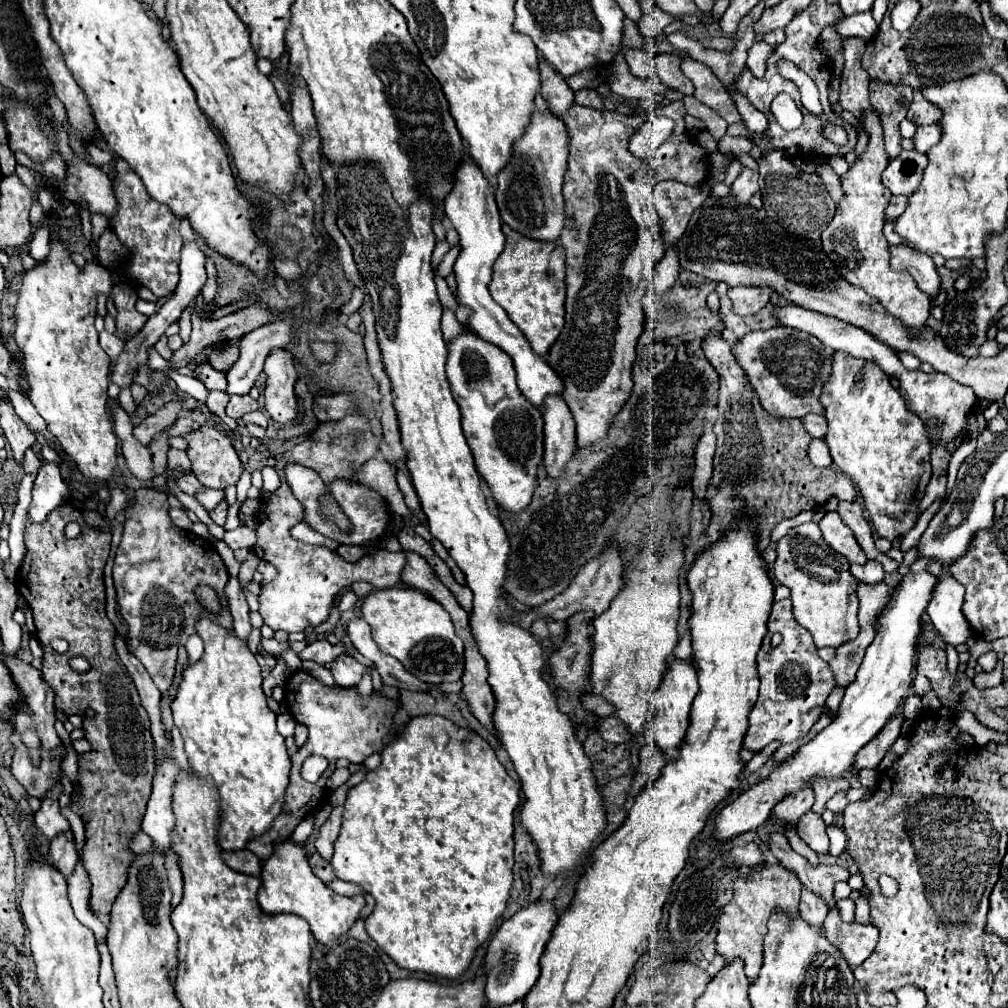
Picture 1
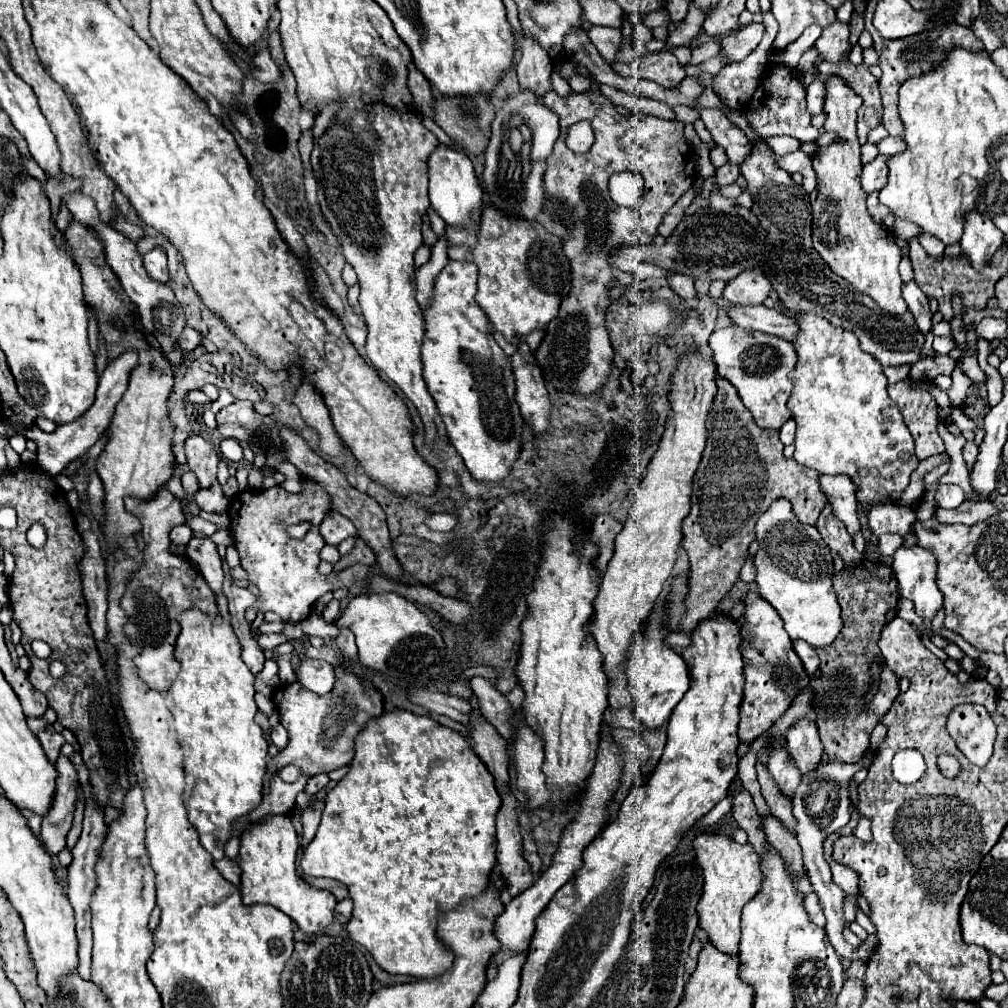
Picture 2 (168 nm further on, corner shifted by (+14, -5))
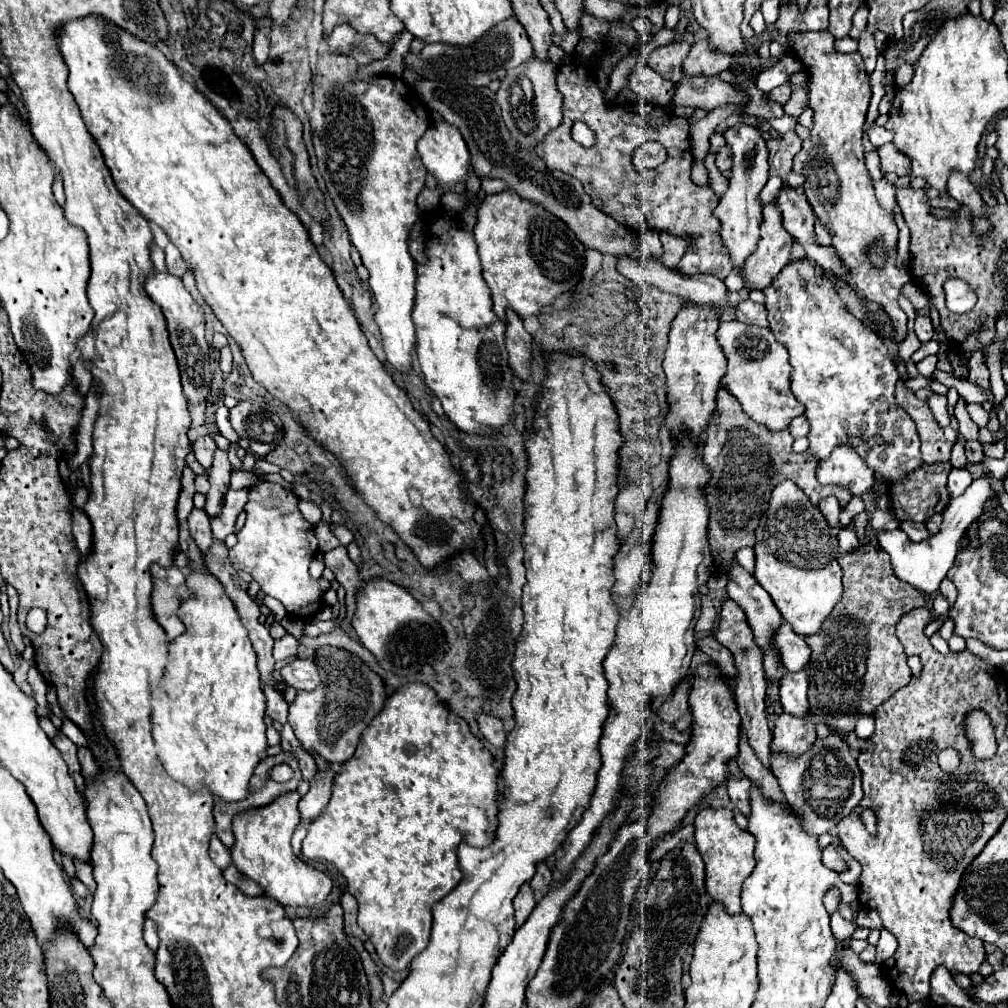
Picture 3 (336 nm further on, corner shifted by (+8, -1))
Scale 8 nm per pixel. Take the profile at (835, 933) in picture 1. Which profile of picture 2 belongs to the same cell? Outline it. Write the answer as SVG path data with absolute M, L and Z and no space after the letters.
M814 892L804 900L804 908L806 908L806 912L808 912L810 920L812 920L816 926L820 926L820 928L824 928L824 926L826 926L826 918L824 918L822 906L820 906L818 896L816 896Z

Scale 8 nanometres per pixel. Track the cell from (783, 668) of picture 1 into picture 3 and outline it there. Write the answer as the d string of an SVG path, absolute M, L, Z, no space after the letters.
M736 562L736 566L732 566L732 570L728 570L726 592L728 592L728 596L744 610L744 614L746 614L746 618L748 618L748 622L750 622L750 628L754 630L754 638L756 638L758 646L764 650L764 672L766 672L766 676L768 676L770 680L780 680L786 670L784 670L784 668L780 666L780 662L776 660L778 656L776 656L776 652L772 650L772 642L770 642L770 640L772 640L772 634L774 634L774 630L778 628L778 624L780 624L782 620L780 620L780 614L778 614L774 602L768 598L768 592L766 592L766 590L756 582L756 578L754 578L750 572L746 572L738 562Z

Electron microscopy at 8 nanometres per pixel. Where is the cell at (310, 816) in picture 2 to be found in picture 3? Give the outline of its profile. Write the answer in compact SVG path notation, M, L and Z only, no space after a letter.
M320 770L312 782L308 794L300 800L300 814L306 820L314 820L320 816L322 808L328 804L328 798L332 794L332 780L334 780L334 770Z

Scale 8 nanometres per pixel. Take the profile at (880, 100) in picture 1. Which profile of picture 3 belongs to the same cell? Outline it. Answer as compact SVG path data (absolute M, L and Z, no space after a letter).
M862 30L860 34L860 40L858 40L858 52L862 54L864 58L864 64L866 64L866 72L868 76L874 72L876 68L876 58L878 58L878 50L874 46L874 34L868 32L868 30Z

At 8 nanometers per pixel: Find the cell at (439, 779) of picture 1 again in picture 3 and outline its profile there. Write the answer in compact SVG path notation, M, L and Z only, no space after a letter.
M412 682L412 684L398 688L394 694L390 694L386 698L384 710L380 710L380 714L376 714L376 718L370 722L370 726L362 732L354 756L342 764L340 772L334 778L332 788L334 790L332 790L330 802L322 810L322 816L308 826L308 834L302 842L302 854L310 860L328 860L338 868L338 872L342 876L346 876L348 892L358 902L358 926L364 930L364 934L374 944L380 960L390 970L408 970L410 962L428 946L430 930L432 930L432 904L436 900L444 898L462 880L462 872L460 872L458 860L456 860L458 844L468 842L470 846L484 848L494 838L496 794L498 794L498 770L494 766L494 756L490 754L490 750L486 750L486 746L480 742L480 738L476 738L470 732L470 726L466 724L466 720L456 716L454 712L450 712L448 706L436 696L436 692L430 686L426 686L424 682Z

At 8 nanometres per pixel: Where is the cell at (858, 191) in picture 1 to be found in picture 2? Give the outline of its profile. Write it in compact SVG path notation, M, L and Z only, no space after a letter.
M830 76L826 80L826 102L824 114L826 130L834 130L838 138L828 148L820 148L820 152L812 158L818 188L810 194L812 204L812 244L814 250L822 256L822 260L842 276L846 282L854 286L854 290L868 294L870 298L884 308L886 314L899 316L908 310L902 297L902 280L898 274L898 264L902 260L902 252L890 232L876 226L866 210L866 192L860 186L862 160L860 160L860 142L856 134L856 116L862 106L862 98L854 94L846 82L838 76Z

